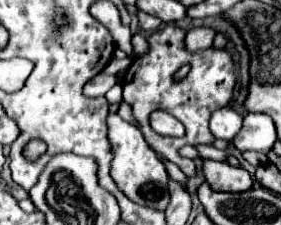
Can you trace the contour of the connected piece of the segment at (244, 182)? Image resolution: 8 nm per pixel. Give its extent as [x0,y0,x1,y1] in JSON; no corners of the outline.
[203,160,251,192]

